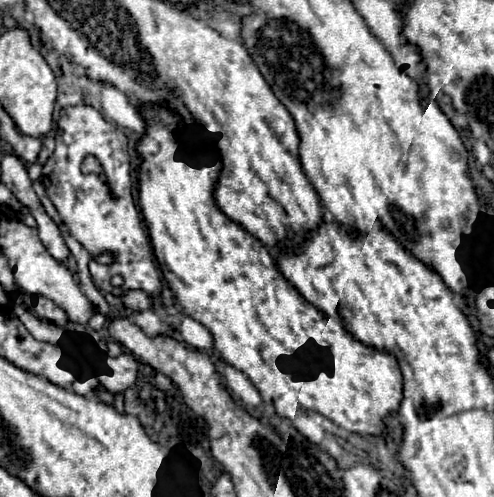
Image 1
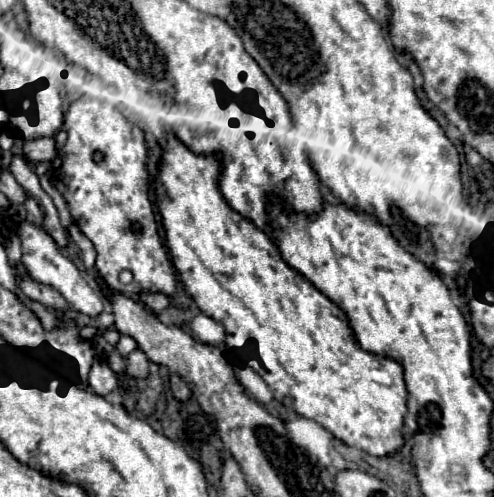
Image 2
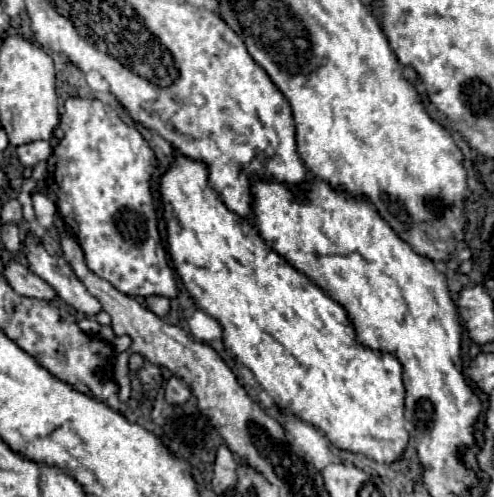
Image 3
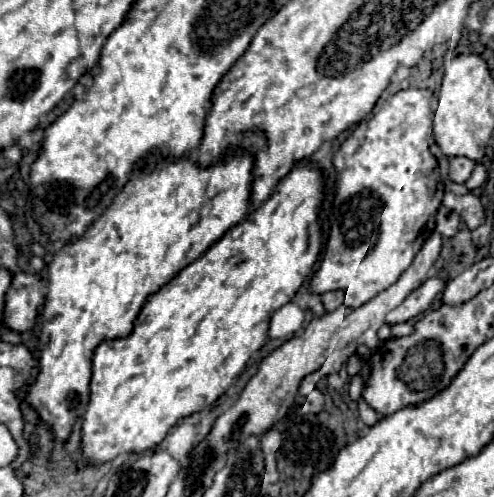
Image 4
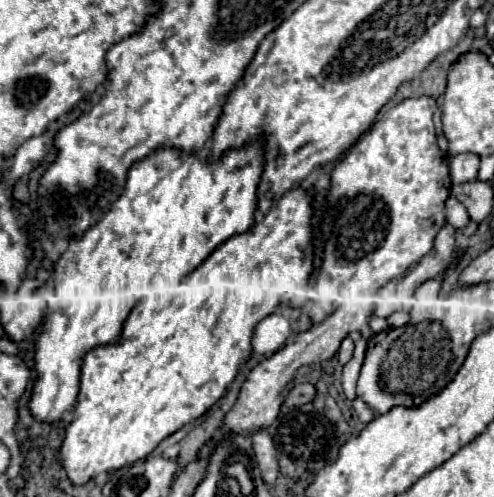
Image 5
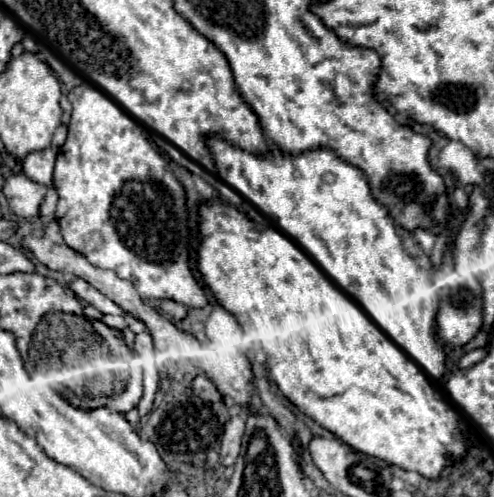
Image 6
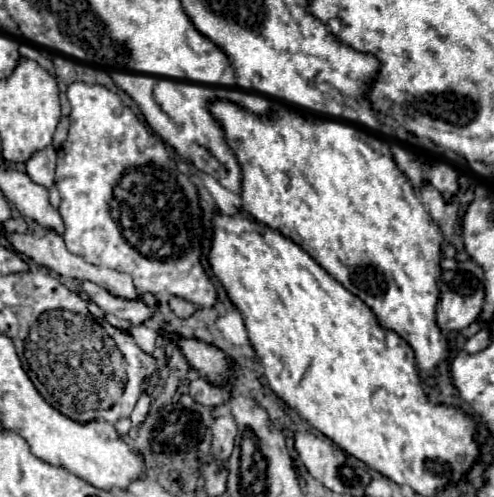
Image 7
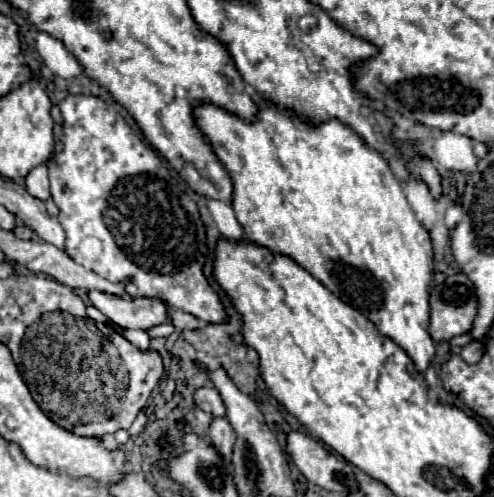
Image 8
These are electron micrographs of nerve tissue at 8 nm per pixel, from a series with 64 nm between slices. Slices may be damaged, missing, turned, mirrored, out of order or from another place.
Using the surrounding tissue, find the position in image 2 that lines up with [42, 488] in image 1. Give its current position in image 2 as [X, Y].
[51, 482]

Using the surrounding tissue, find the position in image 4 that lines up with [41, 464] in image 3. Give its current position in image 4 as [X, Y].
[449, 473]

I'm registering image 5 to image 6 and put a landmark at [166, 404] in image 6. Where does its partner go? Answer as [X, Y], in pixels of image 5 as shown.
[332, 412]

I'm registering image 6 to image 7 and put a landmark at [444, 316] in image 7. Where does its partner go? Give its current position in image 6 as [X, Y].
[438, 332]

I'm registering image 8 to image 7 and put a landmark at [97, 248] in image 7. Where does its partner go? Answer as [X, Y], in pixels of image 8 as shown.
[94, 256]

